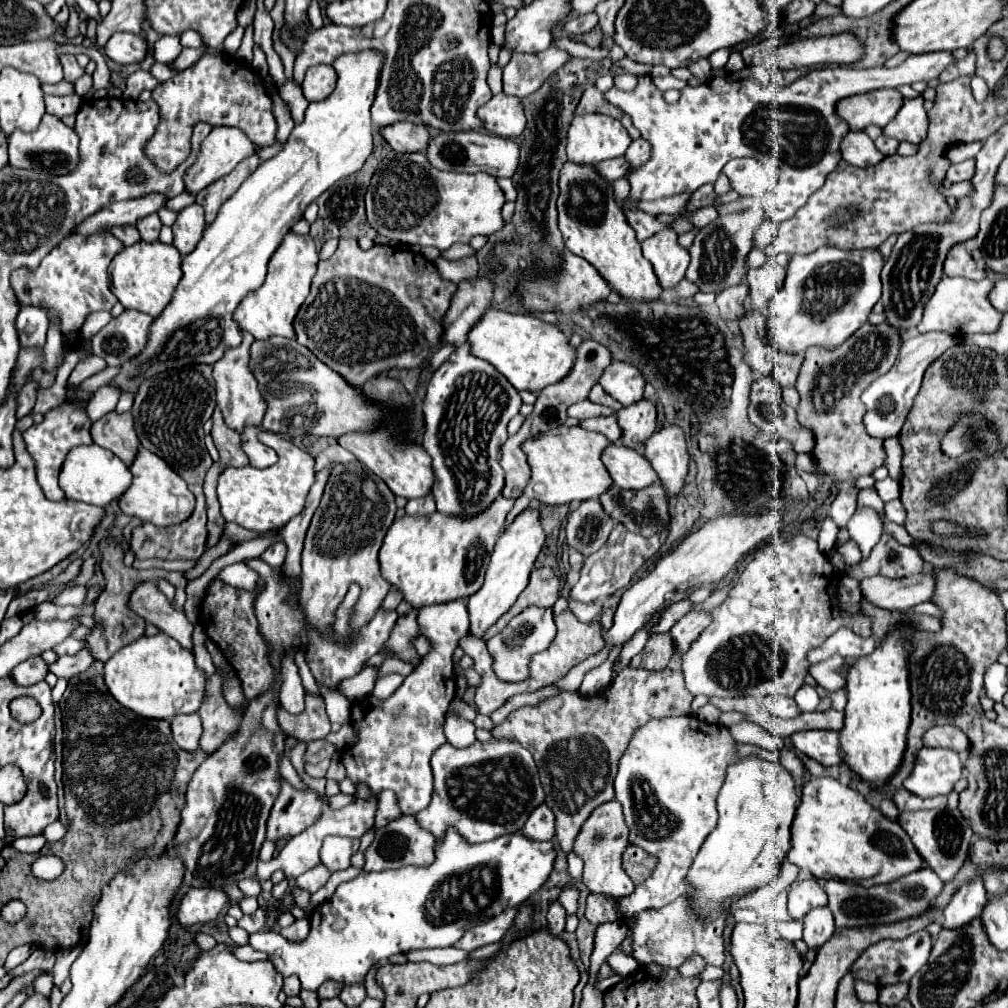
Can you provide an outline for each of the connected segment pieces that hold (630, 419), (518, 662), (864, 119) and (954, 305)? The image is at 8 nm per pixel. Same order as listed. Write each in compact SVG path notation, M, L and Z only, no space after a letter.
M642 399L618 411L618 425L622 429L622 445L640 449L656 427L656 405Z
M528 607L518 613L496 637L488 639L488 651L494 657L494 673L504 681L522 681L528 677L528 661L534 653L544 651L556 635L556 625L552 619L552 609Z
M876 89L838 101L838 117L850 129L866 129L868 125L886 127L902 107L902 95L896 89Z
M944 275L936 287L936 293L924 307L924 317L916 327L920 333L944 331L950 335L968 335L968 333L994 333L1002 321L1002 313L996 311L988 301L988 291L994 283L990 279L970 281L964 277Z

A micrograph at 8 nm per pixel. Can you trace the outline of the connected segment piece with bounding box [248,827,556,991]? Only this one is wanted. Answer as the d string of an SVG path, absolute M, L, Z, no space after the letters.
M454 827L436 841L434 847L436 859L430 867L400 867L380 873L360 873L356 879L340 883L330 901L316 907L310 915L310 935L302 943L288 943L276 931L256 931L250 933L248 943L270 955L276 971L284 977L298 975L302 989L316 991L326 979L334 979L346 985L362 983L368 969L390 955L406 953L412 949L428 947L450 947L454 945L464 931L468 931L476 921L486 921L508 907L518 907L530 895L534 895L550 877L554 867L556 851L552 841L532 841L522 833L502 835L486 843L466 843Z

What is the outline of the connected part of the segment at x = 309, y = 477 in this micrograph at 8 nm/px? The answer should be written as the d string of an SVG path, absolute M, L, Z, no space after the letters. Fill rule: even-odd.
M258 431L258 439L278 451L278 463L270 465L266 469L256 467L228 467L218 477L218 501L220 511L226 521L234 521L250 531L272 531L284 527L294 515L298 515L304 509L306 495L310 487L314 485L314 457L294 445L292 441L268 433Z

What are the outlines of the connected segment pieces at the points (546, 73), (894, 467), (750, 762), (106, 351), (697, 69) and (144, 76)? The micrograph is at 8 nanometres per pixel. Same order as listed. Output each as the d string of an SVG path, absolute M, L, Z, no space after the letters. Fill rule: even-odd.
M548 47L538 55L514 55L504 67L504 93L514 97L528 97L556 73L572 55L558 47Z
M896 435L896 437L888 437L888 439L884 441L884 447L886 447L886 461L884 461L884 465L888 467L890 477L900 479L900 475L902 475L902 471L900 471L902 445L898 443L898 435Z
M750 755L728 767L718 795L718 827L706 837L688 875L692 883L690 897L698 915L712 921L722 911L732 909L730 901L734 897L744 895L750 887L764 887L774 879L776 865L790 847L790 827L798 801L794 779L780 761Z
M126 309L122 315L112 317L112 321L92 337L94 355L112 367L136 357L146 345L150 323L152 317L142 311Z
M700 59L698 63L694 63L692 65L692 75L696 77L696 79L700 79L702 83L704 81L708 81L708 77L710 77L710 63L708 63L708 59Z
M138 70L127 78L123 98L137 100L142 90L152 91L159 84L160 83L150 75L150 72Z

